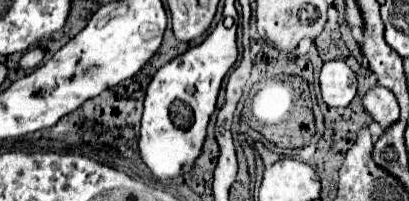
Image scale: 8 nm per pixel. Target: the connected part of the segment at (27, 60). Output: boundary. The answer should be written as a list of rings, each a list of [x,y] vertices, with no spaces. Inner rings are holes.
[[[34,47],[34,49],[30,49],[30,51],[26,51],[24,55],[22,55],[22,59],[20,59],[20,65],[24,67],[24,69],[34,69],[40,61],[42,61],[42,57],[44,57],[44,49],[42,47]]]

